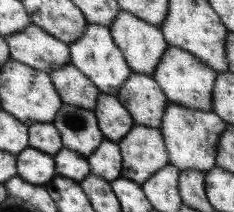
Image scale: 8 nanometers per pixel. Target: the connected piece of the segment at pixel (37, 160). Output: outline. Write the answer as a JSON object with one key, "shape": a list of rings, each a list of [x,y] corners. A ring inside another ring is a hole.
{"shape":[[[25,148],[16,160],[16,175],[29,184],[44,186],[56,175],[53,157],[35,148]]]}

